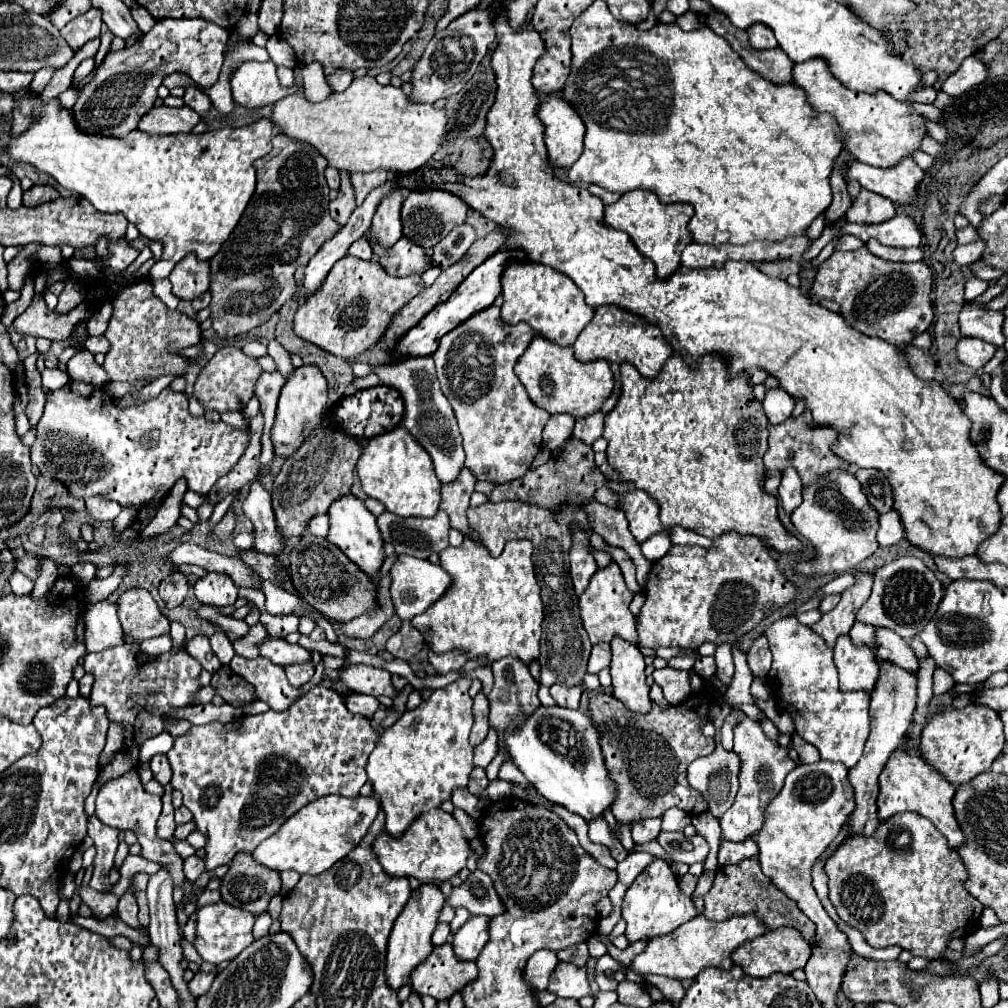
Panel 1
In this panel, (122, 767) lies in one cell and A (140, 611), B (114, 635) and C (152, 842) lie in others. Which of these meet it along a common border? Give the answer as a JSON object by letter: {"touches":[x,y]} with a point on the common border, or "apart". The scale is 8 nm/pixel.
{"A":{"touches":[131,639]},"B":{"touches":[108,647]},"C":{"touches":[118,777]}}

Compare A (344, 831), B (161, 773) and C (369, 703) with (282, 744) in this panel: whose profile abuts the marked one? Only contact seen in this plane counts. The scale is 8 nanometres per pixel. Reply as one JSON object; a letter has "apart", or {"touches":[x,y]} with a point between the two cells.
{"A":{"touches":[298,812]},"B":{"touches":[170,767]},"C":{"touches":[351,711]}}

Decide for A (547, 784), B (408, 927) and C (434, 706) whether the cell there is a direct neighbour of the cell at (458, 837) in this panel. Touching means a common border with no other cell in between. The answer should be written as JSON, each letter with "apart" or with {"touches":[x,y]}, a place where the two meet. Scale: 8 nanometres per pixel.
{"A":"apart","B":{"touches":[431,883]},"C":{"touches":[410,824]}}

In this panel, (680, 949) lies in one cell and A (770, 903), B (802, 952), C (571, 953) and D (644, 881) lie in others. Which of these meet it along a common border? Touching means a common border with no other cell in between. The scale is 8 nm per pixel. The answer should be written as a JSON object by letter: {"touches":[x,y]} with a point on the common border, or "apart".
{"A":{"touches":[739,915]},"B":{"touches":[747,941]},"C":"apart","D":{"touches":[675,929]}}

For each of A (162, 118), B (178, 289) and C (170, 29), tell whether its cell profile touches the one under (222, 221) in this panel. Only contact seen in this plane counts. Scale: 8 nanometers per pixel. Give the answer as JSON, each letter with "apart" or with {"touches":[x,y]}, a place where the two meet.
{"A":{"touches":[162,134]},"B":{"touches":[195,256]},"C":{"touches":[97,134]}}

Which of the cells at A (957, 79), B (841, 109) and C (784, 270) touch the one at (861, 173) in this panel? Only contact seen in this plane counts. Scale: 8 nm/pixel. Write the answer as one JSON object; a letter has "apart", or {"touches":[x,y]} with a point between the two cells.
{"A":"apart","B":{"touches":[882,167]},"C":"apart"}

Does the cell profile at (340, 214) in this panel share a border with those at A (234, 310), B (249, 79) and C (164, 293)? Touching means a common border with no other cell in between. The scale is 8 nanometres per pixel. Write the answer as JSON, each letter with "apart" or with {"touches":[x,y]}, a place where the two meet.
{"A":{"touches":[332,216]},"B":"apart","C":"apart"}

